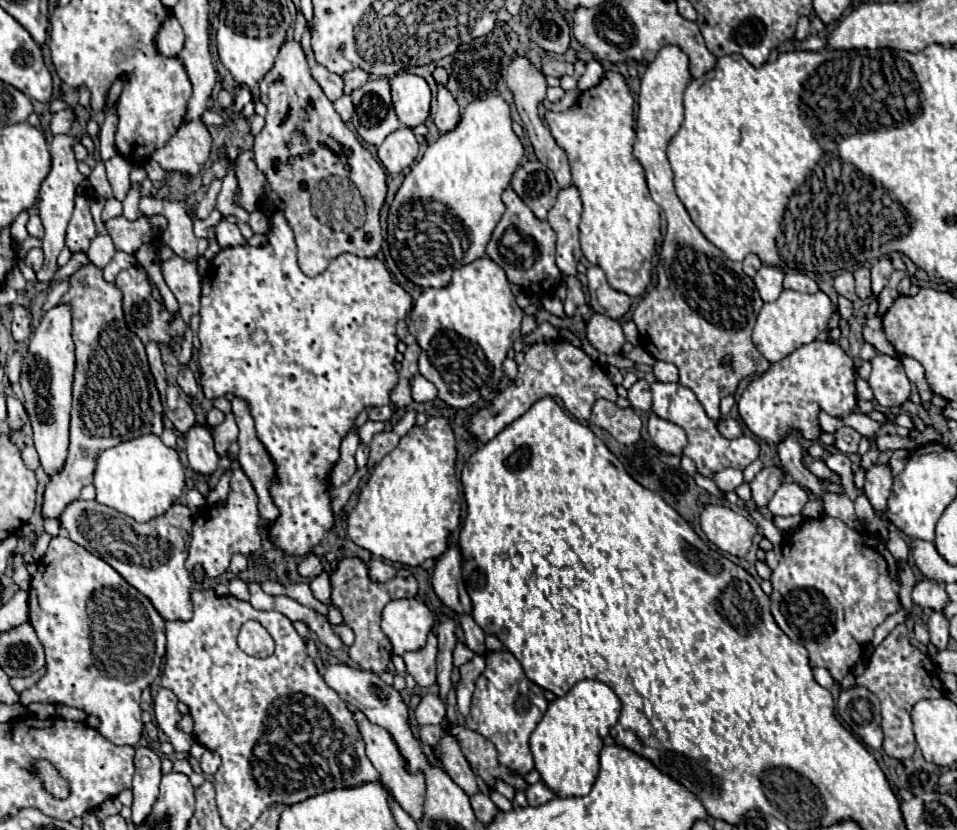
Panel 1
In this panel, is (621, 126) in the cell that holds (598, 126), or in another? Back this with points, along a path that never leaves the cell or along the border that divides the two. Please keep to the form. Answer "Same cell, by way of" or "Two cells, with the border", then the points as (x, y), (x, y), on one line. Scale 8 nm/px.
Same cell, by way of (609, 126)

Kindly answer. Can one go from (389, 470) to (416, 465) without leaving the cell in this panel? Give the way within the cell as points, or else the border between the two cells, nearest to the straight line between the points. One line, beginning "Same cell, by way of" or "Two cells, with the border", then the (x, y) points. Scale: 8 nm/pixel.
Same cell, by way of (403, 471)

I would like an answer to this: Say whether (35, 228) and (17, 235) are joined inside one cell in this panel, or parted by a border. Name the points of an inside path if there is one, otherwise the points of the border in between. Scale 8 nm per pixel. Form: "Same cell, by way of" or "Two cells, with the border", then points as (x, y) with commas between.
Two cells, with the border (29, 237), (26, 226), (29, 221), (29, 215), (31, 213)

